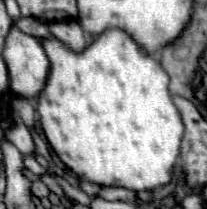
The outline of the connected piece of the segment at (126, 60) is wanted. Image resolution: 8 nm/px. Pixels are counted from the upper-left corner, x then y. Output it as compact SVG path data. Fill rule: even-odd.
M20 17L16 27L28 35L44 39L44 49L52 59L52 75L48 77L44 95L40 95L38 111L42 115L42 129L46 139L62 163L70 167L78 177L104 187L124 187L140 193L168 185L172 179L174 163L180 155L184 125L172 103L168 91L168 75L160 63L144 55L134 39L120 29L104 31L104 35L96 37L96 41L86 51L74 53L62 41L58 41L50 33L48 25L40 19Z

